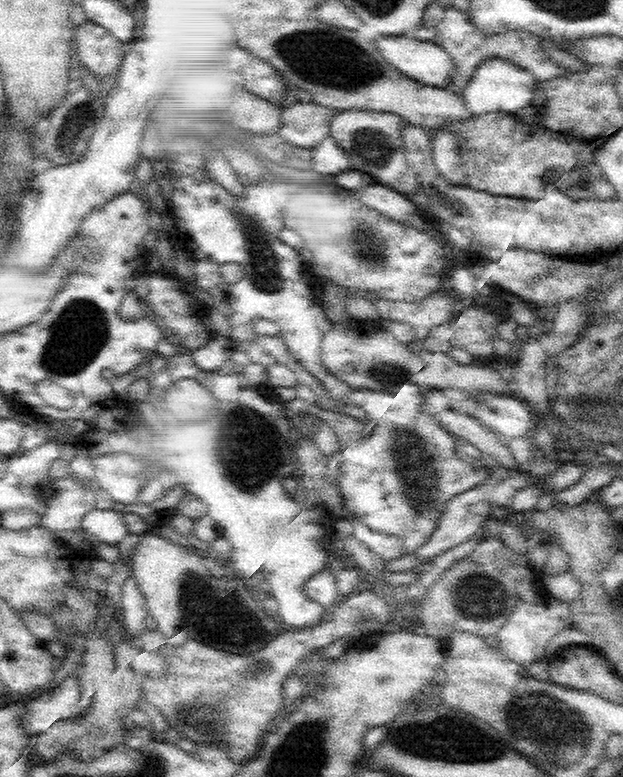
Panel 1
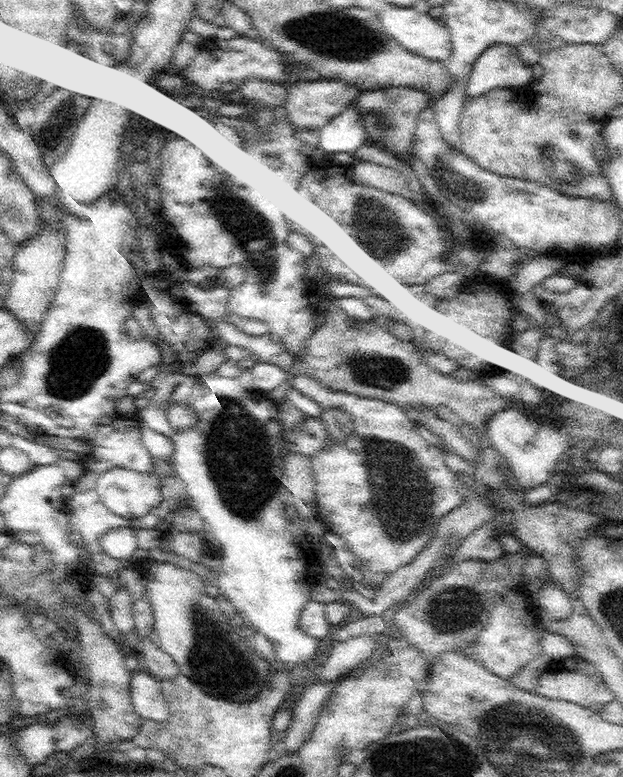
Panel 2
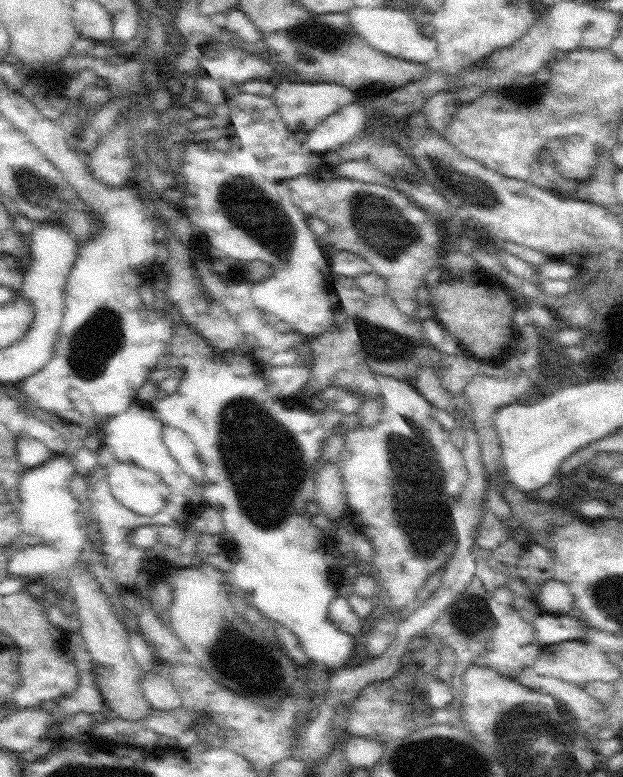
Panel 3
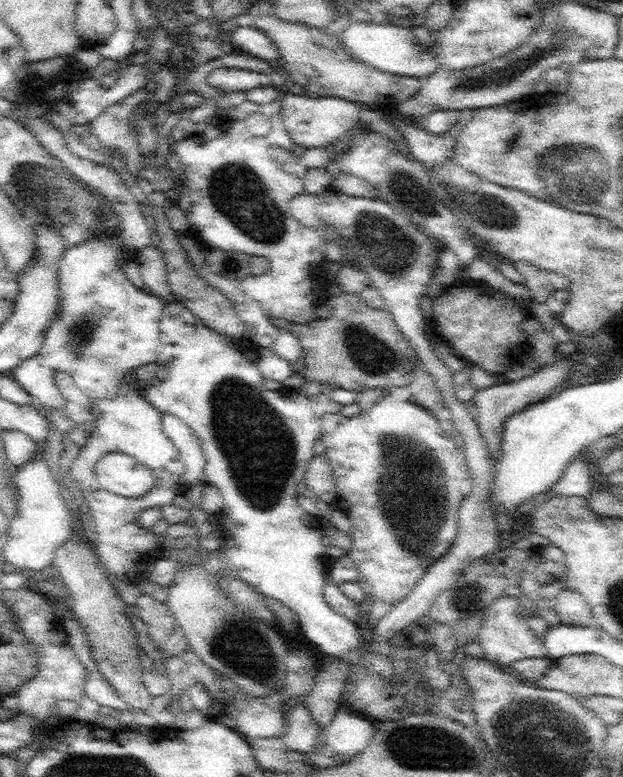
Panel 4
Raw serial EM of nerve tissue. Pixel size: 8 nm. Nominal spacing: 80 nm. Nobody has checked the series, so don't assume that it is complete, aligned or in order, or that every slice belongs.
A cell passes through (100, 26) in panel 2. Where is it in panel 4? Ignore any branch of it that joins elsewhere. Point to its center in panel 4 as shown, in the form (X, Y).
(96, 22)

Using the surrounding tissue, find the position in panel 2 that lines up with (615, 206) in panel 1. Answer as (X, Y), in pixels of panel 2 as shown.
(605, 200)

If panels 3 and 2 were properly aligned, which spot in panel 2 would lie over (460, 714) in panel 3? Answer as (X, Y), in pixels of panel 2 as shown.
(436, 705)

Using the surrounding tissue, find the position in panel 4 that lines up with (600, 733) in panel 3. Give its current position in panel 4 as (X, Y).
(614, 750)

